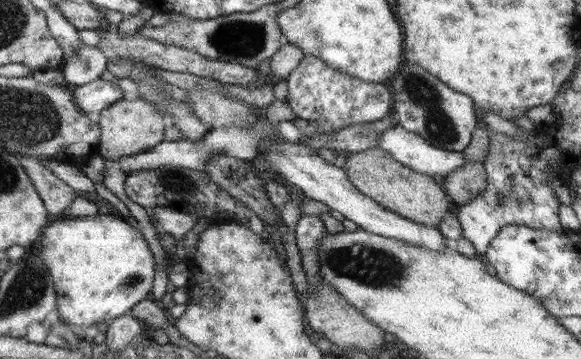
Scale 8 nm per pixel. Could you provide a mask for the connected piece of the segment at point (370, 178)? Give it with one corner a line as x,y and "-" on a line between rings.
375,147
366,151
349,154
341,158
340,166
359,191
401,217
425,225
438,226
449,211
449,197
433,177
415,172
403,166
383,148

